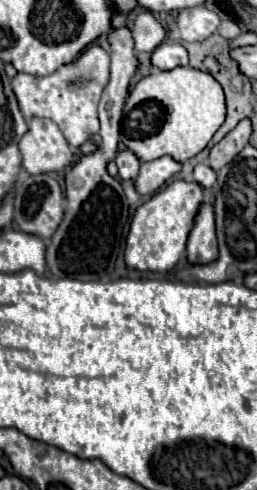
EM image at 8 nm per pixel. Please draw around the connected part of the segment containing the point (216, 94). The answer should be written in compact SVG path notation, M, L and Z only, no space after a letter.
M191 66L169 72L157 70L141 78L129 92L121 120L121 144L139 160L171 156L175 162L185 162L209 144L223 120L223 88L209 72L201 72Z

